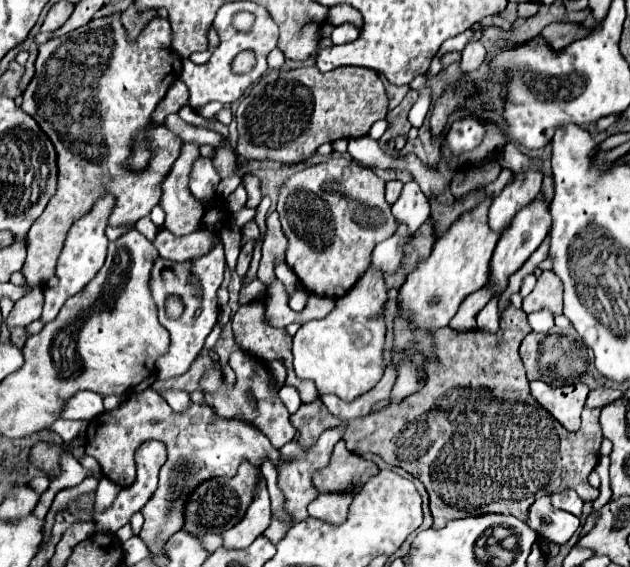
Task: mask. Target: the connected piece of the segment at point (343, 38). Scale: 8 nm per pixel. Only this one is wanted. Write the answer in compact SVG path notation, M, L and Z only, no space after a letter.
M340 24L332 32L332 42L334 44L348 44L348 42L354 42L358 36L360 36L360 32L354 24Z

